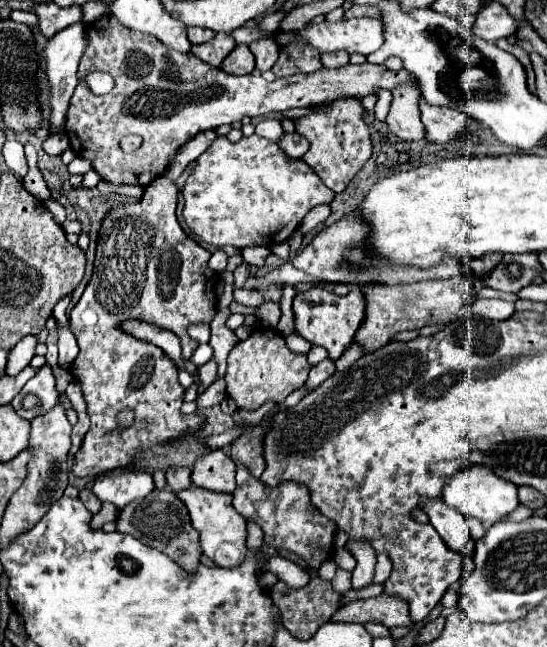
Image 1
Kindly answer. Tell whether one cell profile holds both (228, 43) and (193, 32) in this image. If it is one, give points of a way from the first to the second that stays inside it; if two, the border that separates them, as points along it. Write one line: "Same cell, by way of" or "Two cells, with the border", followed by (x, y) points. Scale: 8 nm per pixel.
Two cells, with the border (193, 45), (202, 45), (210, 43), (217, 36), (217, 33)

